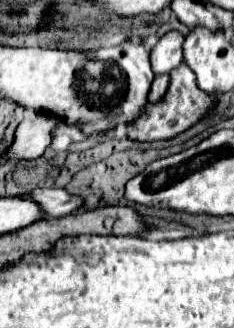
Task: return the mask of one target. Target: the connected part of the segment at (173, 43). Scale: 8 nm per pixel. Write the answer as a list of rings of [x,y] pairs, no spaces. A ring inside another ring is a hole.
[[[170,30],[158,40],[150,56],[154,74],[168,74],[176,64],[182,64],[182,42],[184,36],[178,30]]]

